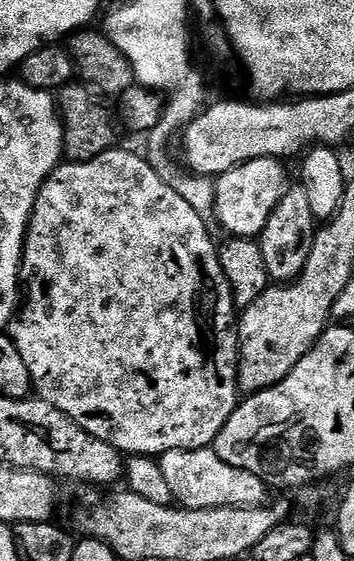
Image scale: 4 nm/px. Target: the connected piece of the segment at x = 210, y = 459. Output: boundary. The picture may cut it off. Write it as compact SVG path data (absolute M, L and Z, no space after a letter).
M212 447L191 451L169 451L160 458L163 476L171 487L174 502L183 509L248 509L266 504L267 486L251 471L225 463Z

